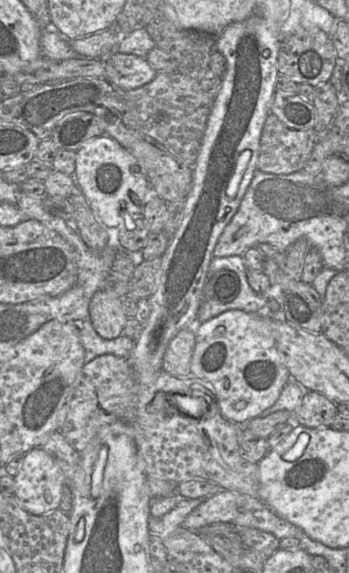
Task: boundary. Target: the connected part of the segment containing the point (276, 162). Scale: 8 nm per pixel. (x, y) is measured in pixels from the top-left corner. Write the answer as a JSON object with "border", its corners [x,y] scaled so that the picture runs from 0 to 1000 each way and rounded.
{"border":[[[771,197],[748,232],[736,295],[762,302],[834,304],[868,297],[900,253],[908,229],[822,222]]]}

